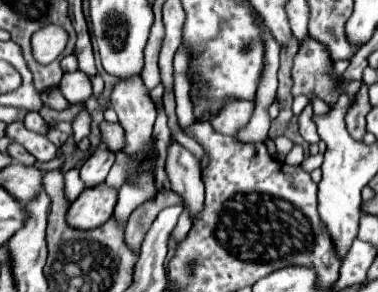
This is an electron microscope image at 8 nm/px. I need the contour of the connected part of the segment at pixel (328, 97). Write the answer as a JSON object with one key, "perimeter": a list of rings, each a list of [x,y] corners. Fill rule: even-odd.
{"perimeter":[[[310,35],[306,39],[300,41],[300,47],[298,47],[298,53],[294,57],[294,65],[292,65],[292,97],[298,97],[298,95],[304,95],[310,103],[314,97],[322,99],[326,105],[334,103],[334,99],[338,99],[338,95],[342,91],[346,91],[350,95],[350,101],[354,101],[354,95],[358,93],[358,87],[362,85],[362,81],[344,81],[340,79],[334,71],[332,71],[332,59],[326,51],[326,47],[322,43],[318,43],[316,39],[312,39]]]}

